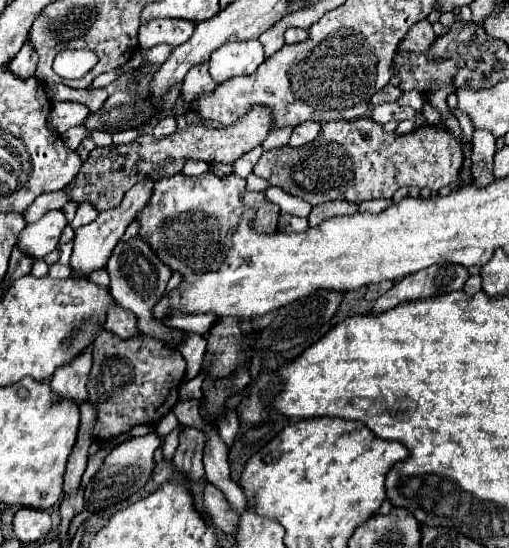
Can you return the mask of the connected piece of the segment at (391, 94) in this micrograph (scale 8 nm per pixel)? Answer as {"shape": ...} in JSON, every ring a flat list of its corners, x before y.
{"shape":[[387,84,383,90,379,90,379,92,371,98,371,102,373,102,373,104,381,104,381,102,395,102,399,96,401,96,401,90,399,90,397,86,393,86,393,84]]}

